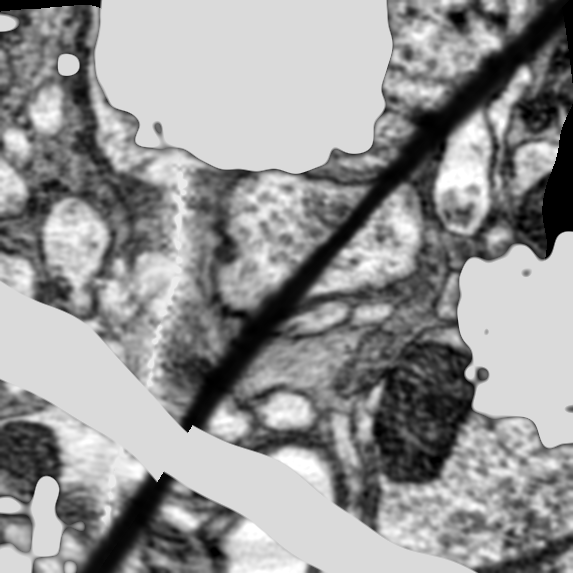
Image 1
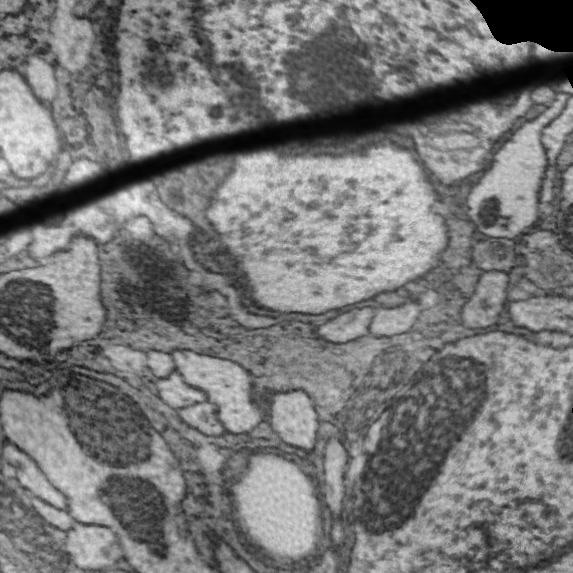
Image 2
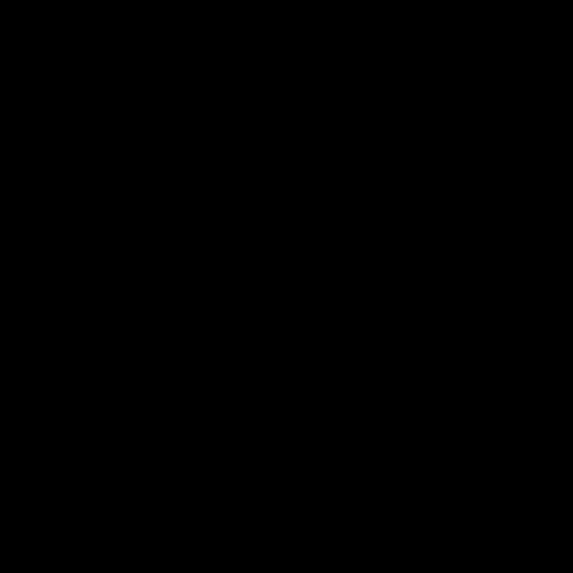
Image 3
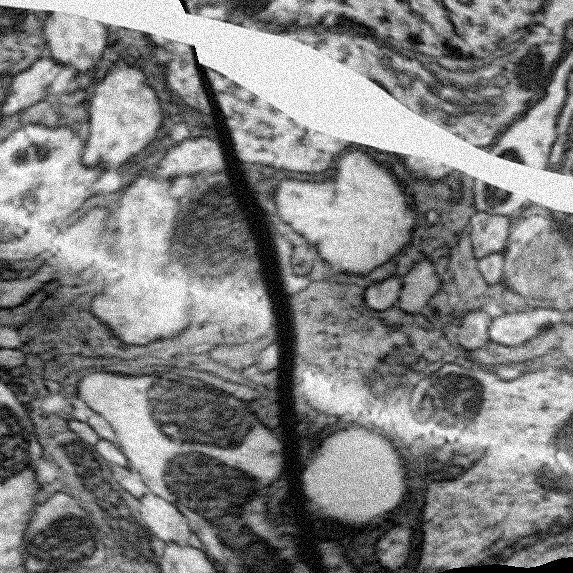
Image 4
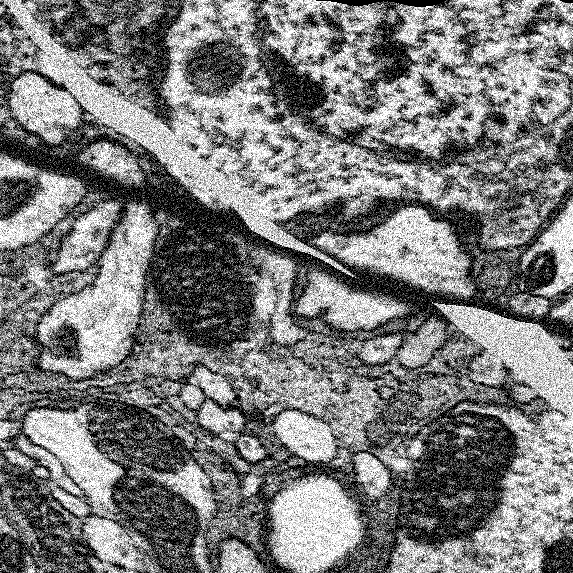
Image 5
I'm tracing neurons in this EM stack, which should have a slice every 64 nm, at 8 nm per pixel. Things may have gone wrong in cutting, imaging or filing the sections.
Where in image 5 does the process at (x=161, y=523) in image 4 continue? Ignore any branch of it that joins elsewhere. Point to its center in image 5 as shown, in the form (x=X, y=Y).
(x=113, y=546)

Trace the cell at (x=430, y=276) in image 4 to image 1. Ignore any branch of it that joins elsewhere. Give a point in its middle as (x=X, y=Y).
(x=367, y=315)

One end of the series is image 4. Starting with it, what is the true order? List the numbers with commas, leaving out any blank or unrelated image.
4, 5, 2, 1

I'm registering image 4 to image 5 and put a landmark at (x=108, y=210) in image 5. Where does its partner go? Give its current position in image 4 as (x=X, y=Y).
(x=105, y=211)

